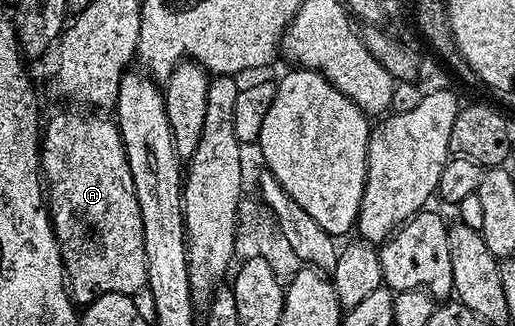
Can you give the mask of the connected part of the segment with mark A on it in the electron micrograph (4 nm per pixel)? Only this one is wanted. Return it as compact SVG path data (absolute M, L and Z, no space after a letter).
M68 108L72 110L60 110L52 119L47 119L42 130L42 141L40 143L40 173L46 183L46 205L52 220L52 229L56 231L56 241L60 244L60 254L64 258L64 276L66 289L76 304L87 304L93 302L103 294L126 294L133 295L139 290L145 289L148 284L146 276L146 244L142 244L142 212L138 208L138 196L134 192L134 180L130 176L130 164L126 158L120 129L111 117L103 118L100 112L85 112L80 108Z

